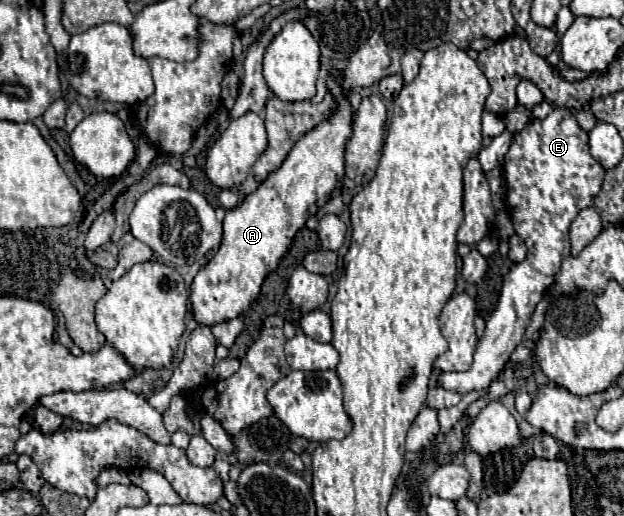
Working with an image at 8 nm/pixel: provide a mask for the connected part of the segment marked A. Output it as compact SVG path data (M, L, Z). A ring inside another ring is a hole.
M338 73L328 77L328 89L338 103L338 111L326 123L320 123L310 131L310 135L298 139L282 167L274 171L274 175L268 175L268 179L262 181L258 189L242 201L242 205L226 211L222 243L214 257L196 273L190 287L192 311L200 325L234 319L250 307L258 297L266 275L278 267L278 261L291 248L292 239L304 227L306 217L316 215L338 187L338 177L342 181L344 145L350 139L352 111L342 95Z

